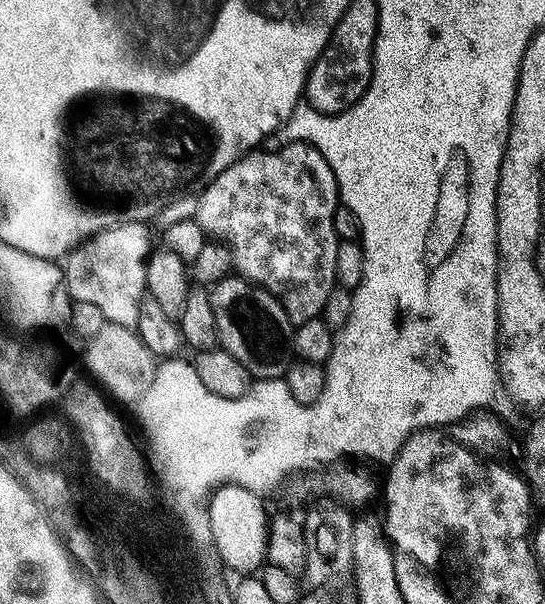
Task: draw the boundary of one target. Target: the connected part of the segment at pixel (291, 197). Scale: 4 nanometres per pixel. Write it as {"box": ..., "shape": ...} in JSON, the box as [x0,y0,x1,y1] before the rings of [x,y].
{"box":[194,141,341,323],"shape":[[[294,141],[279,147],[261,148],[259,151],[244,154],[230,167],[223,169],[209,185],[203,186],[196,197],[196,215],[194,220],[202,227],[202,231],[211,240],[227,245],[232,256],[233,270],[239,276],[245,277],[247,281],[252,281],[262,288],[270,290],[282,303],[284,310],[288,312],[288,318],[293,323],[309,321],[315,317],[320,317],[326,307],[326,299],[330,296],[330,291],[337,285],[336,260],[338,259],[338,247],[341,239],[334,231],[334,211],[341,204],[338,183],[334,179],[334,171],[330,171],[330,163],[319,153],[313,145],[306,145],[302,141]]]}

